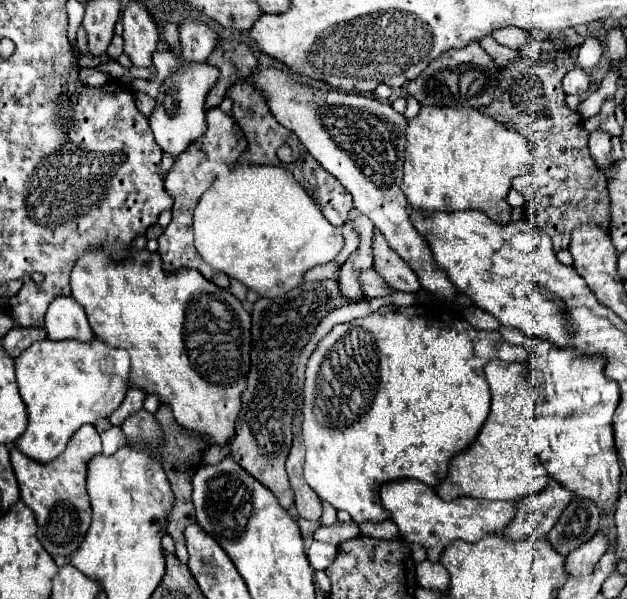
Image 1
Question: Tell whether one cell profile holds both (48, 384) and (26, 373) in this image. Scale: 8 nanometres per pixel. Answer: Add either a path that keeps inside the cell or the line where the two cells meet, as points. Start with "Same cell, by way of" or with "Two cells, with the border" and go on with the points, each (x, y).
Same cell, by way of (27, 374)

